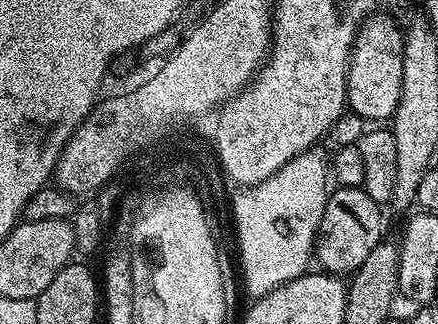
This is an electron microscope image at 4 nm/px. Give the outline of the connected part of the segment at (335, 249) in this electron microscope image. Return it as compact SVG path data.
M338 187L327 196L324 219L320 219L318 239L314 243L314 257L323 270L335 275L352 275L368 259L372 247L384 239L383 210L366 194L365 189Z

